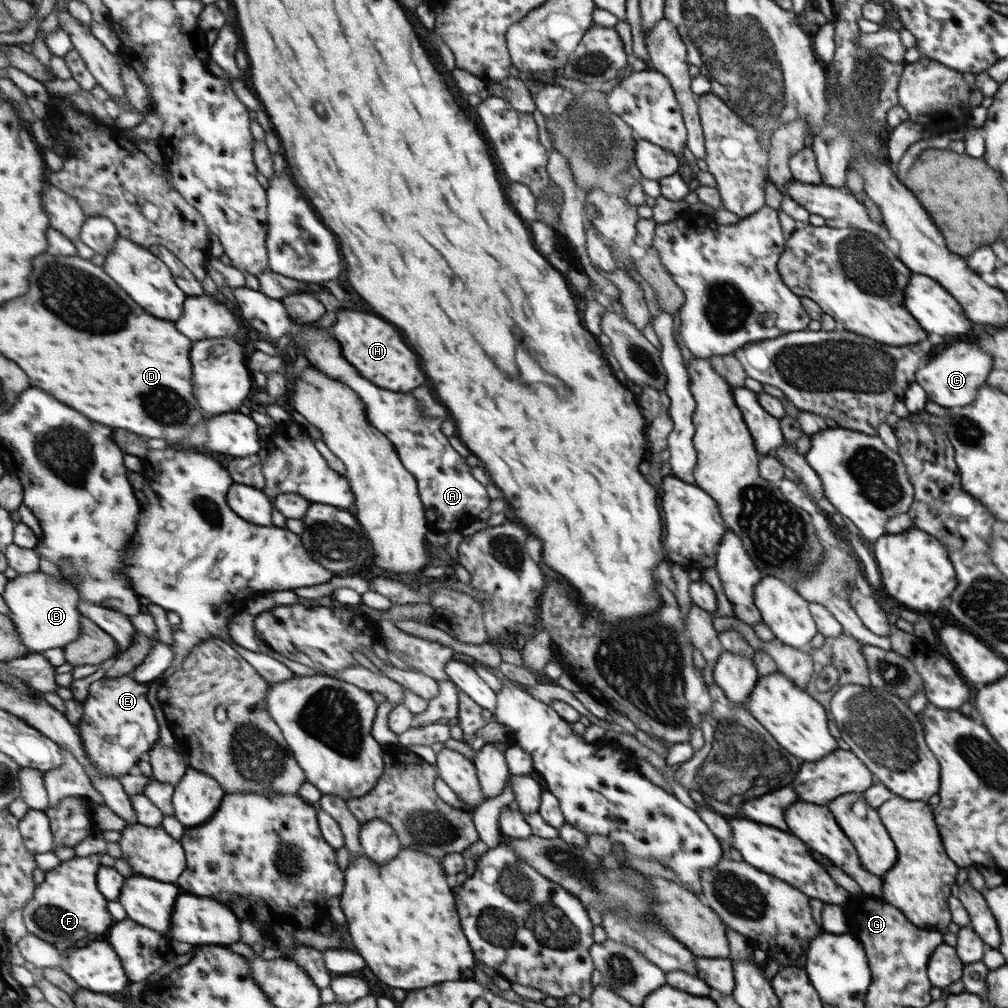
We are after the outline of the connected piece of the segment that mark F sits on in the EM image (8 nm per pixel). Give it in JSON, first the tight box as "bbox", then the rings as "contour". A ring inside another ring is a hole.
{"bbox":[23,853,117,952],"contour":[[[96,853],[62,861],[61,866],[47,872],[44,881],[37,886],[34,898],[23,908],[27,930],[64,952],[82,946],[85,940],[105,940],[117,920],[113,920],[109,900],[98,887],[97,875],[101,867],[101,854]]]}

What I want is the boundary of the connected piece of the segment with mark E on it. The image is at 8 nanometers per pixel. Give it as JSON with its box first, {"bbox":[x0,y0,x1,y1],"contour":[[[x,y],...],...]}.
{"bbox":[79,675,159,779],"contour":[[[130,675],[114,679],[105,676],[90,686],[79,732],[87,756],[101,774],[118,779],[129,775],[129,770],[141,762],[141,756],[149,754],[159,742],[156,709],[149,700],[152,689],[149,683],[140,683]]]}

